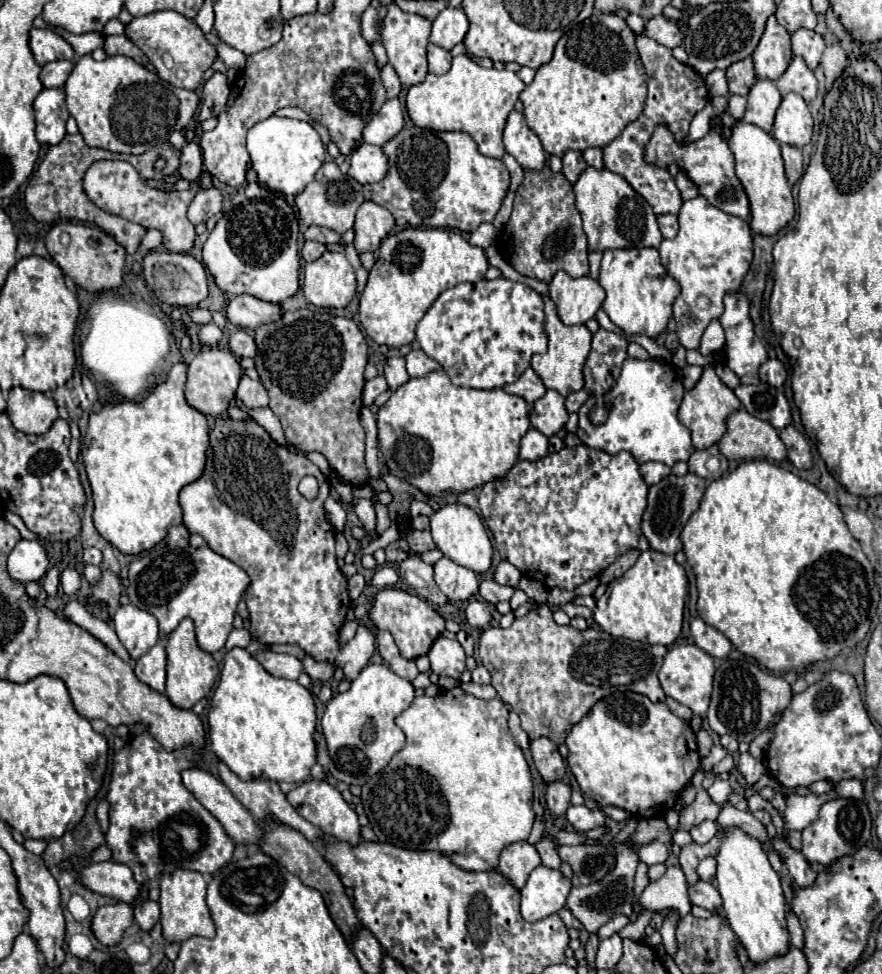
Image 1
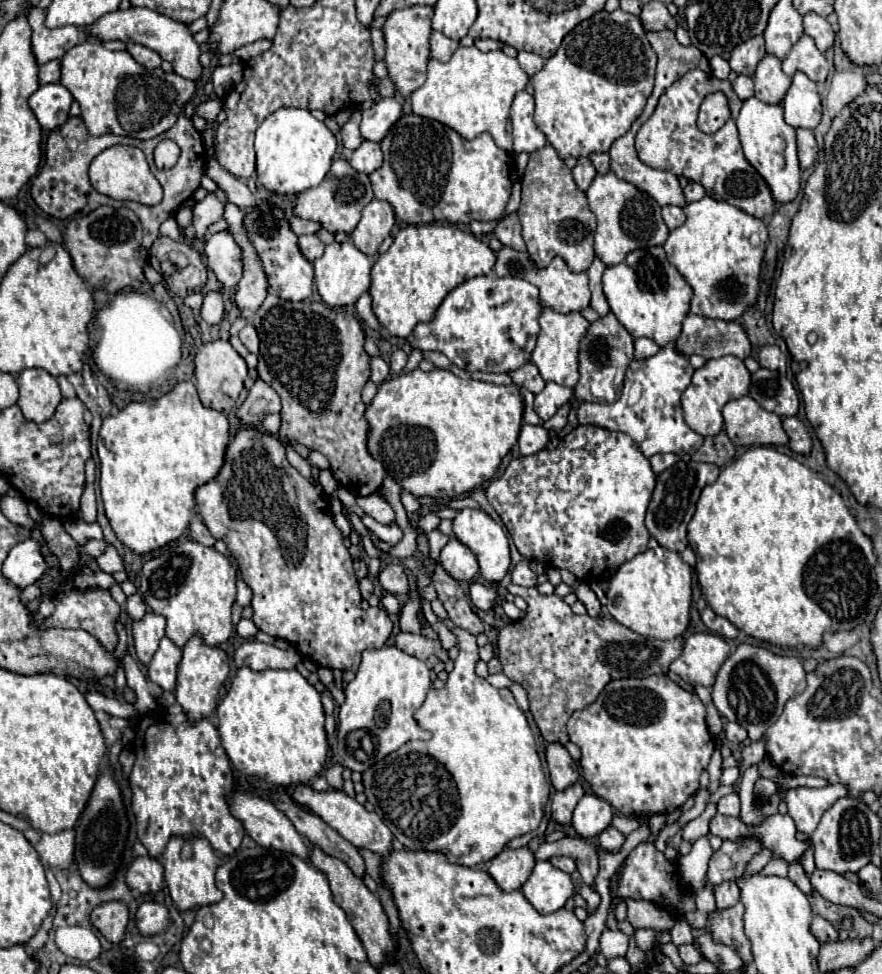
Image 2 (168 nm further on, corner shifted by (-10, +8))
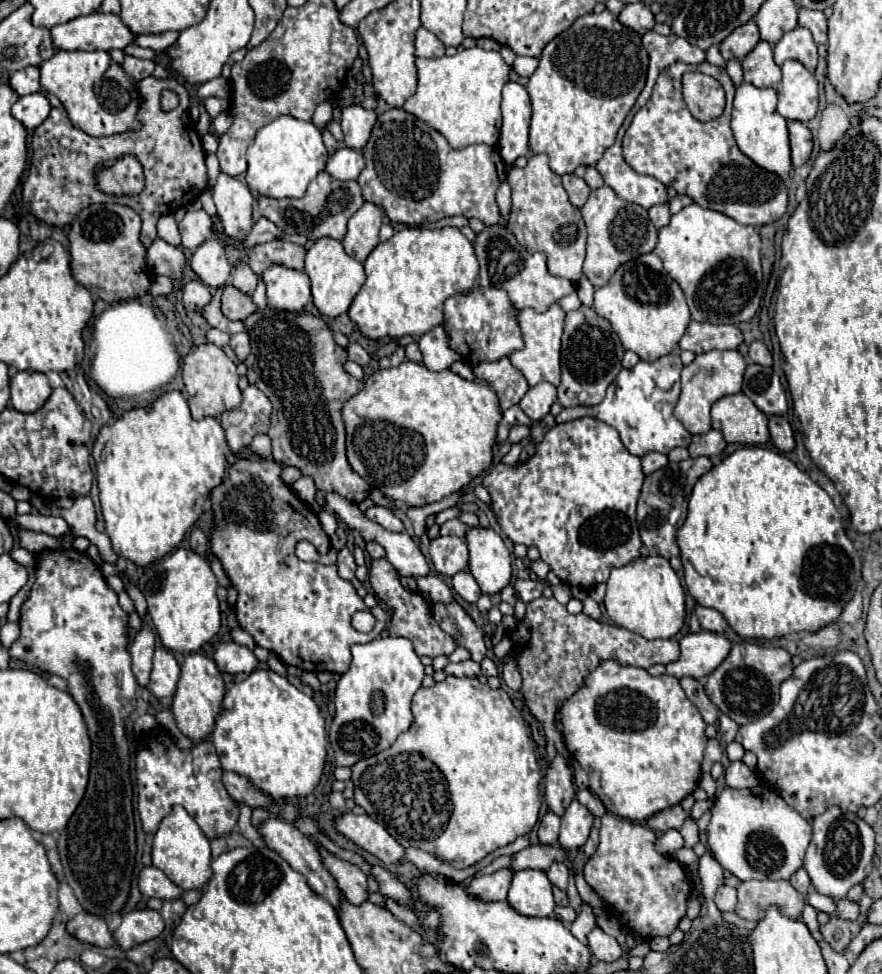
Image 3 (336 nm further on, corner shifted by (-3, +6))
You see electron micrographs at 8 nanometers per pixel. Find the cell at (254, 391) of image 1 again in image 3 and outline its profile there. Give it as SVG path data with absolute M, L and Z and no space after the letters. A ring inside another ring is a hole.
M249 385L243 391L243 403L221 415L221 427L227 433L229 449L237 455L245 447L249 447L251 439L257 433L269 431L269 417L271 417L271 401L259 391L255 385Z

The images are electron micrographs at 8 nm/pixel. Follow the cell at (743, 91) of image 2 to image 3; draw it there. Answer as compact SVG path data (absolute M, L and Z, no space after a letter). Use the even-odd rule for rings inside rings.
M729 59L729 61L725 63L725 71L727 71L727 73L729 73L729 77L733 79L735 87L739 87L739 85L741 85L741 81L743 81L743 71L741 71L741 61L739 61L739 59Z

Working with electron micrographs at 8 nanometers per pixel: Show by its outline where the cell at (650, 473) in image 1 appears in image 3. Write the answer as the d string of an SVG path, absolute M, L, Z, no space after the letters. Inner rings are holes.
M647 453L645 457L641 457L641 465L643 465L643 473L645 475L649 475L649 473L653 473L653 471L657 471L657 469L661 469L661 467L665 467L667 465L667 455L663 455L663 453Z

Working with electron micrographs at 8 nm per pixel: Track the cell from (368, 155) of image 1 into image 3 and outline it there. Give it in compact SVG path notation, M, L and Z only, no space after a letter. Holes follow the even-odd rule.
M337 149L329 161L327 161L327 167L325 171L333 177L333 179L341 179L341 181L349 181L349 179L357 179L359 173L363 171L365 167L365 159L359 151L355 149Z

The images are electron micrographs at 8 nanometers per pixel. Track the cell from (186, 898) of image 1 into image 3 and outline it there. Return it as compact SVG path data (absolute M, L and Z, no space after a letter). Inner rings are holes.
M175 805L171 813L161 821L159 829L153 835L153 865L161 869L173 883L177 883L181 889L201 889L211 879L211 849L209 839L203 835L199 825L191 819L191 815Z

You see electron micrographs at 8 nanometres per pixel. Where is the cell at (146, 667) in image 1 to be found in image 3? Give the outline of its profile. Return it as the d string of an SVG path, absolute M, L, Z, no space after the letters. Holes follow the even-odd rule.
M157 649L155 657L153 657L153 671L151 671L149 691L157 699L173 697L177 681L179 681L179 671L181 669L179 669L179 663L173 657L173 653L167 651L167 649Z

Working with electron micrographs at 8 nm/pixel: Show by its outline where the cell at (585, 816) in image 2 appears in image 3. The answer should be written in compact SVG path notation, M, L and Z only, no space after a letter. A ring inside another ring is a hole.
M573 799L561 817L559 845L567 851L579 849L587 841L591 825L593 825L593 815L577 799Z

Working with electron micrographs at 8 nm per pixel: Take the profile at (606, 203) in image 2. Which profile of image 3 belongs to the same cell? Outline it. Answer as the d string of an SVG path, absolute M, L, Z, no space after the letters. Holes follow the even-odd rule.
M607 185L591 191L587 203L581 209L583 221L587 225L587 257L583 263L583 273L593 283L595 289L609 283L611 275L629 259L651 253L657 245L657 229L651 223L647 209L623 201Z

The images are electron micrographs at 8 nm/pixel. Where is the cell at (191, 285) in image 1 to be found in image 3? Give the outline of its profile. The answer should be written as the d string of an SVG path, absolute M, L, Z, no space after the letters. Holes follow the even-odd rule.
M157 237L147 249L147 263L157 275L167 275L171 279L177 279L183 275L185 255L181 253L179 247L173 247Z

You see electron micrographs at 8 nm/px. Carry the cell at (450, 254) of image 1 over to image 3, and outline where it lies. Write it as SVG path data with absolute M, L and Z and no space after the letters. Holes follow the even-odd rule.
M405 227L389 241L379 243L363 261L363 267L367 281L347 313L359 333L371 341L403 335L421 337L441 325L445 321L443 303L453 295L469 293L479 273L473 245L457 227Z

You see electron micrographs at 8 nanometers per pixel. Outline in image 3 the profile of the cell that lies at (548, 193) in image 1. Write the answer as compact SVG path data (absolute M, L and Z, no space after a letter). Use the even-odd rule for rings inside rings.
M531 155L523 169L513 167L509 173L513 207L507 227L527 251L541 251L547 257L551 275L577 283L581 279L581 267L585 259L585 223L581 211L569 203L569 197L561 185L561 177L549 169L547 155Z

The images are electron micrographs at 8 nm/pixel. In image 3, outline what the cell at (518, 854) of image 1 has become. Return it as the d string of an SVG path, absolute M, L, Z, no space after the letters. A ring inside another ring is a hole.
M499 869L493 875L483 875L479 879L473 879L467 885L467 895L479 901L505 901L507 891L511 885L513 873L509 869Z

